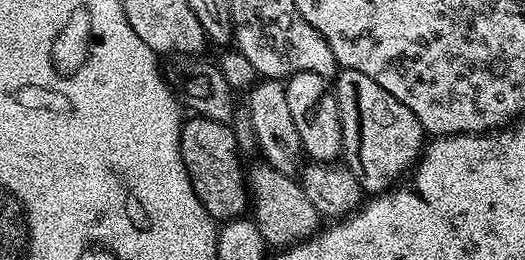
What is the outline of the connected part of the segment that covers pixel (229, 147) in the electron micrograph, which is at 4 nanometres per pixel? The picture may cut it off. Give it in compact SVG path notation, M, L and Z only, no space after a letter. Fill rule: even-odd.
M191 116L183 123L181 160L189 172L197 200L216 220L240 217L248 209L249 191L245 185L245 166L239 163L239 142L225 122Z

